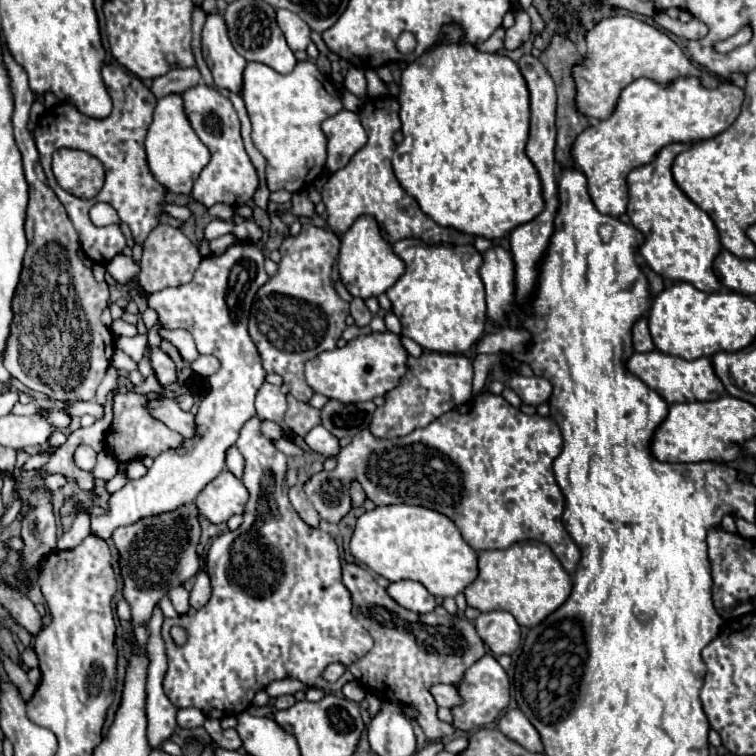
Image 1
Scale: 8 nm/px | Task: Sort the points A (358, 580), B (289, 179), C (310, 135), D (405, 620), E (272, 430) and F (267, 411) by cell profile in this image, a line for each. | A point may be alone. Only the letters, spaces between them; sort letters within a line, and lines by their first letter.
A D
B C
E
F

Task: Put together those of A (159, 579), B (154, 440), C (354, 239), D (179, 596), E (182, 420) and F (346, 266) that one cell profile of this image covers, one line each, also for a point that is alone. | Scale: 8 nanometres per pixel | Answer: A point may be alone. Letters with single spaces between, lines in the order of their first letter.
A
B
C F
D
E

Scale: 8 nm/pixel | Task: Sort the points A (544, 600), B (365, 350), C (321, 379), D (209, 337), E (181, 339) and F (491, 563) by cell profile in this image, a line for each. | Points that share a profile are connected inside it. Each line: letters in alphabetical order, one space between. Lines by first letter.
A F
B C
D
E

